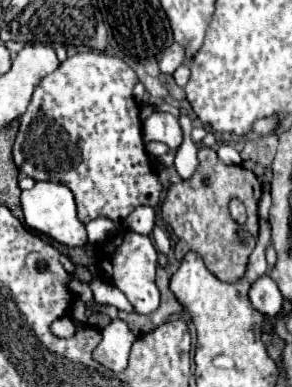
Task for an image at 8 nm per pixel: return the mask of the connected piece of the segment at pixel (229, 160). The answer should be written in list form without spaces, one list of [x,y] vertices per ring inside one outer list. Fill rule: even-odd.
[[[219,144],[219,150],[217,150],[217,156],[225,162],[225,164],[241,164],[241,156],[239,156],[239,150],[233,146],[233,144]]]

